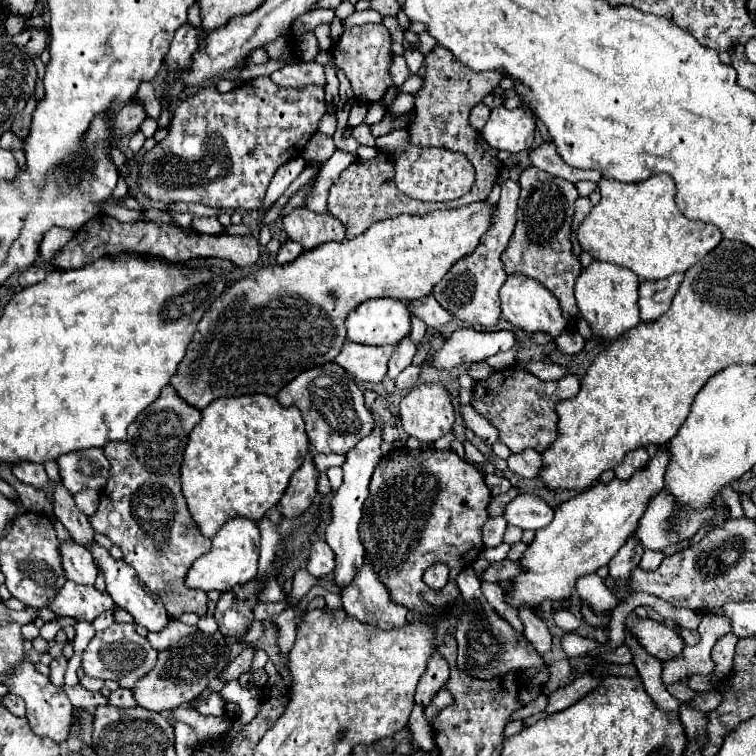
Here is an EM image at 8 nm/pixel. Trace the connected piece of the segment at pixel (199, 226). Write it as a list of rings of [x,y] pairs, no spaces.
[[[194,218],[192,230],[198,234],[220,234],[224,226],[218,222],[218,218]]]

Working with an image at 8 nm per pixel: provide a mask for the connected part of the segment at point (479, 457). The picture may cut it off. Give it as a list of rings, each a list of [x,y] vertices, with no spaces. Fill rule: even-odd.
[[[465,441],[463,445],[468,460],[479,464],[486,464],[488,462],[488,458],[485,457],[470,441]]]

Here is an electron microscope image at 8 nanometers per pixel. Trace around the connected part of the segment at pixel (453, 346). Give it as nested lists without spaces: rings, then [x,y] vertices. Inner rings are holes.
[[[458,328],[446,344],[430,356],[428,364],[432,368],[454,368],[460,364],[484,362],[488,356],[494,356],[502,350],[514,346],[514,334],[508,330],[500,332],[478,332],[474,328]]]

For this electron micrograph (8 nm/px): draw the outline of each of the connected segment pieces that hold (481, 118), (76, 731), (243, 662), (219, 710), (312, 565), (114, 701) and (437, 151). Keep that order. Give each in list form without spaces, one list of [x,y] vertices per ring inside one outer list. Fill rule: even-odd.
[[[480,102],[480,104],[476,104],[476,106],[472,108],[472,112],[470,112],[470,124],[480,132],[480,130],[484,128],[488,116],[490,116],[490,108]]]
[[[74,710],[74,724],[72,724],[72,734],[68,738],[68,750],[70,752],[80,752],[82,744],[92,742],[92,714],[88,710]]]
[[[246,646],[246,648],[218,674],[218,680],[220,680],[222,684],[232,682],[232,680],[238,680],[242,674],[246,674],[246,672],[250,670],[252,658],[254,658],[254,648],[252,648],[252,646]]]
[[[210,694],[208,700],[204,700],[202,704],[198,704],[196,708],[202,716],[222,716],[224,714],[224,700],[220,698],[220,694]]]
[[[316,540],[312,544],[310,556],[308,556],[308,560],[302,568],[316,578],[332,574],[334,572],[334,552],[332,552],[332,548],[324,540]]]
[[[118,688],[108,696],[108,704],[116,706],[116,708],[134,708],[136,700],[132,696],[132,690],[128,688]]]
[[[408,130],[391,132],[375,140],[375,146],[386,150],[396,164],[396,186],[410,198],[424,202],[446,202],[464,196],[474,184],[474,170],[464,154],[456,154],[444,148],[420,148],[410,144]]]

